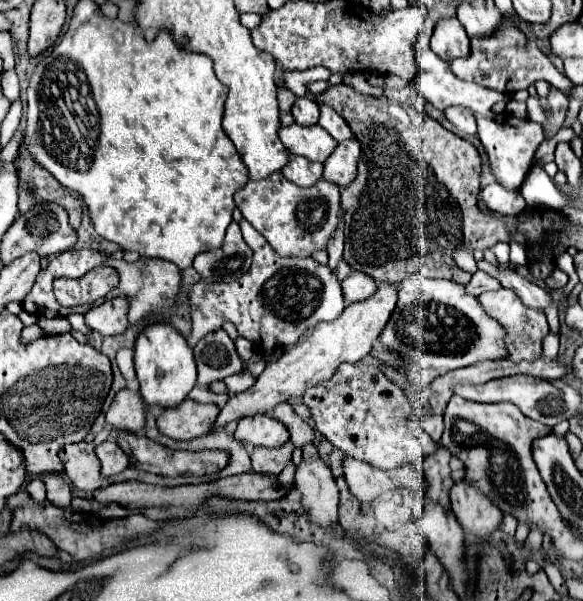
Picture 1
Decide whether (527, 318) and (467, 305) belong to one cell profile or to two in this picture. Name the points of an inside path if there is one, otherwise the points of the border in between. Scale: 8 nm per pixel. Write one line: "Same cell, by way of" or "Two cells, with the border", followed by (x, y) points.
Two cells, with the border (477, 298), (482, 310), (485, 310), (489, 317), (497, 320), (498, 324), (502, 325), (502, 328), (505, 329), (505, 358)

